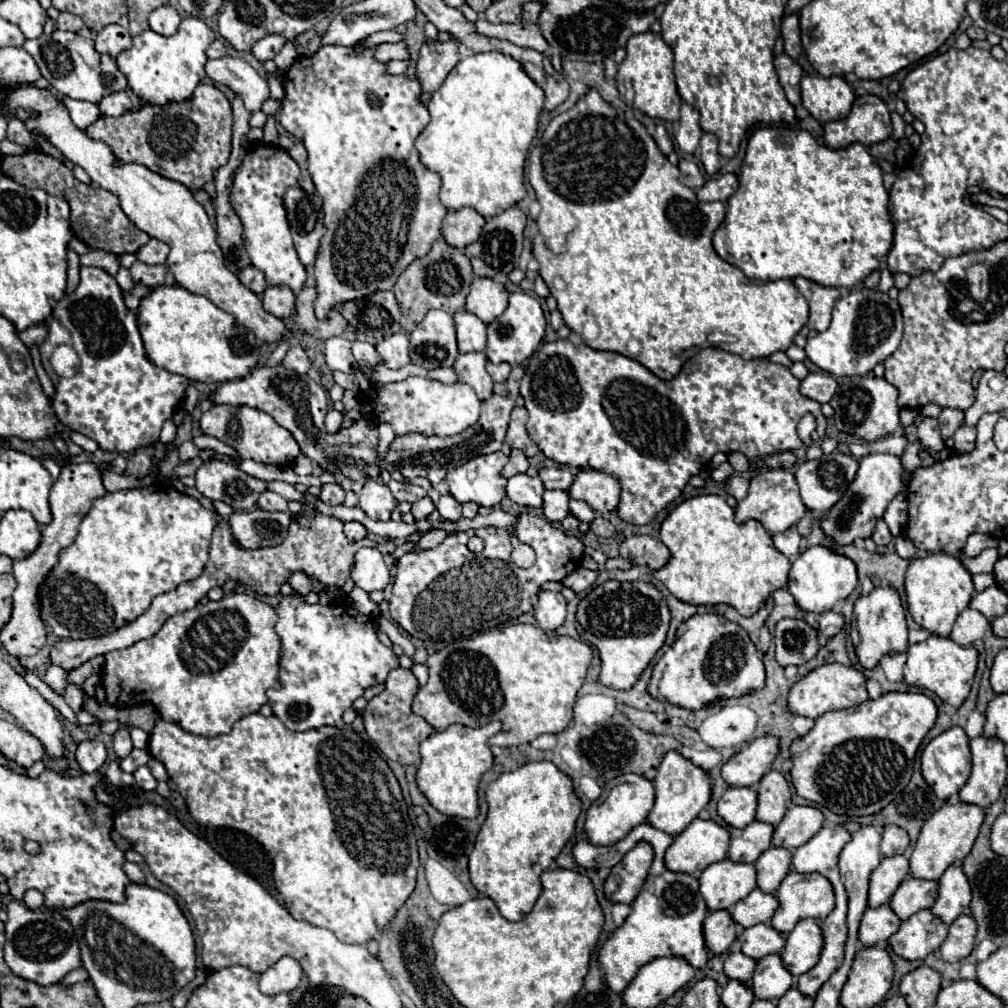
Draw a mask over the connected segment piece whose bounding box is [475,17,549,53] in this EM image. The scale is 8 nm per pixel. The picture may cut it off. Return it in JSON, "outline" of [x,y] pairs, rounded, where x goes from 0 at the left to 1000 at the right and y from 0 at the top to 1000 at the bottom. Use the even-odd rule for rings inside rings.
{"outline":[[[475,17],[471,21],[471,31],[475,31],[477,35],[483,35],[483,37],[493,37],[493,39],[507,41],[507,43],[511,43],[515,47],[527,47],[527,49],[537,51],[537,53],[545,47],[545,43],[541,41],[541,37],[537,35],[537,31],[535,31],[535,27],[531,23],[513,21],[513,23],[489,25],[483,19]]]}

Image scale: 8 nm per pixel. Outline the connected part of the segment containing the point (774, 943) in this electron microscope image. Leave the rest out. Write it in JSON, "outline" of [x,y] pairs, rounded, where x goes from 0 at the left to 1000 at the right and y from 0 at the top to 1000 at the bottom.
{"outline":[[[747,918],[739,922],[731,934],[735,936],[735,943],[753,953],[755,949],[761,949],[765,945],[775,945],[779,939],[779,932],[773,924],[769,924],[765,918]]]}

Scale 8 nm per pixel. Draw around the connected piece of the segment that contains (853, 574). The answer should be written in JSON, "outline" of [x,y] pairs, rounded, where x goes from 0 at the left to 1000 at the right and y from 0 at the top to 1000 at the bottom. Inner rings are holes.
{"outline":[[[814,541],[803,543],[795,551],[791,551],[791,555],[785,561],[783,574],[781,574],[781,586],[787,590],[789,600],[805,608],[822,606],[830,596],[840,594],[846,588],[848,580],[850,580],[850,564],[846,557]]]}

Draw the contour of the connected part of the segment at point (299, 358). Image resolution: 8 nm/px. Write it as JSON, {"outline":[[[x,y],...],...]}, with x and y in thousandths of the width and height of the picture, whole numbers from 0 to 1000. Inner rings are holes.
{"outline":[[[289,344],[279,362],[289,366],[289,368],[297,368],[297,370],[305,370],[307,364],[309,364],[309,360],[305,356],[305,350],[299,344]]]}

